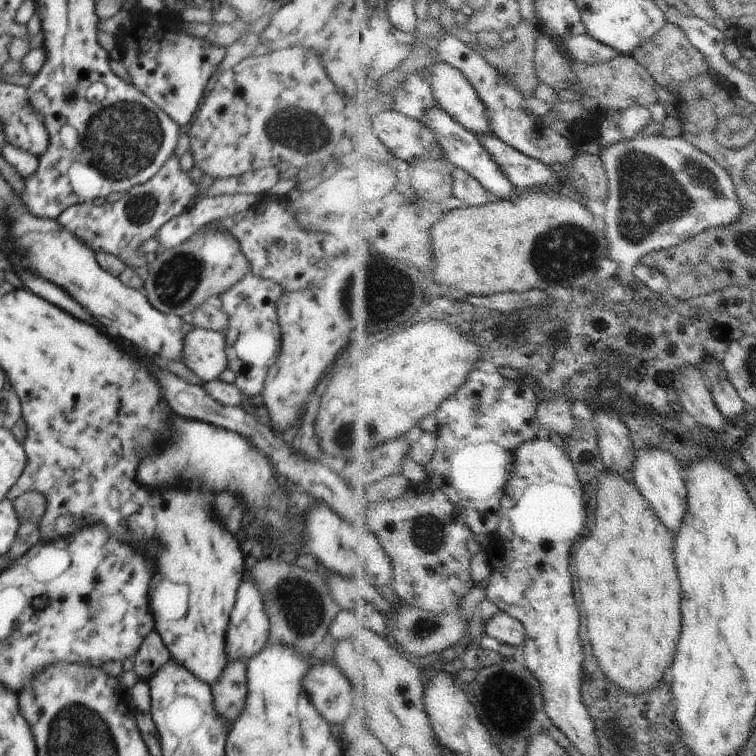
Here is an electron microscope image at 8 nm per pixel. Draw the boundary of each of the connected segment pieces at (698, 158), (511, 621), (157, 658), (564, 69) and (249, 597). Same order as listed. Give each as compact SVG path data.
M642 133L633 139L602 146L600 153L611 176L611 195L604 218L611 246L609 258L619 264L615 276L625 283L638 280L635 268L647 254L681 245L709 228L728 226L741 219L744 208L733 175L711 154L682 134L666 137Z
M502 610L486 621L484 632L486 636L498 639L503 645L524 647L527 641L526 625Z
M152 630L135 653L133 671L139 676L140 682L148 683L153 672L165 665L170 658L171 654L164 646L161 636Z
M546 35L538 41L535 61L542 82L556 91L572 89L579 79L574 72L573 61L566 60L555 41Z
M244 582L238 590L238 600L226 632L228 660L248 660L256 656L267 645L268 635L269 618L263 598L252 582Z

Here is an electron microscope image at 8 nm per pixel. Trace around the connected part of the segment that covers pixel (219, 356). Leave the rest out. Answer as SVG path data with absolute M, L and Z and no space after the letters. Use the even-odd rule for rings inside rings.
M194 327L183 336L179 360L203 382L218 379L228 364L225 335L222 331Z

